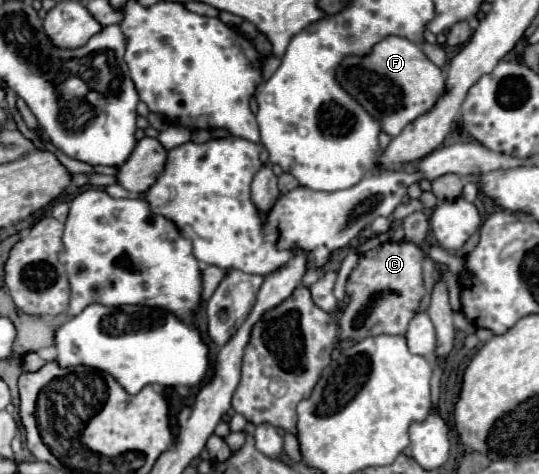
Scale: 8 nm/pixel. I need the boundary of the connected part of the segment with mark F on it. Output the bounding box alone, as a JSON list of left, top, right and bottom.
[336,35,444,137]

